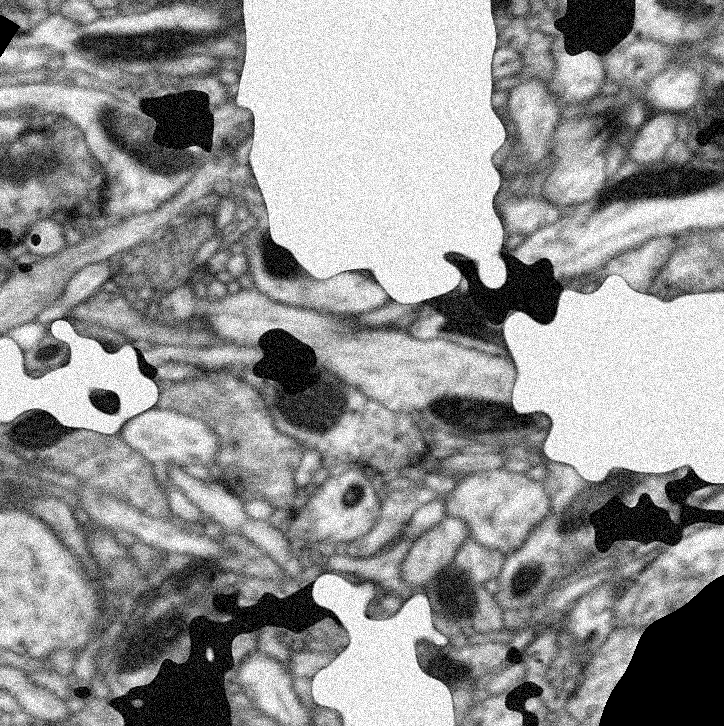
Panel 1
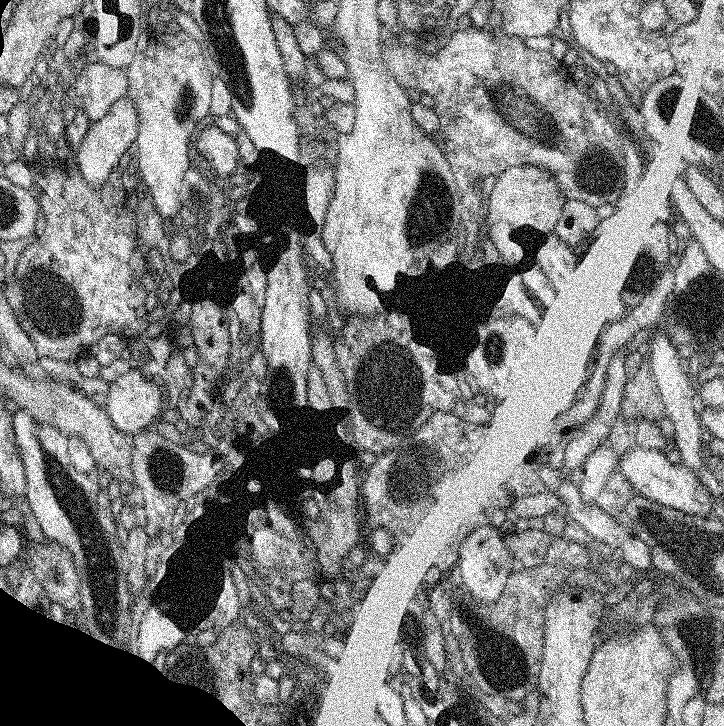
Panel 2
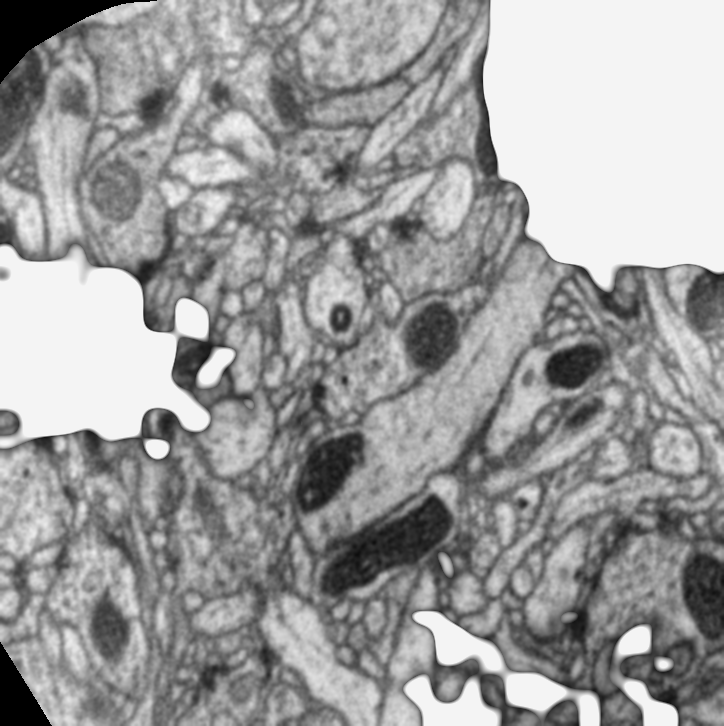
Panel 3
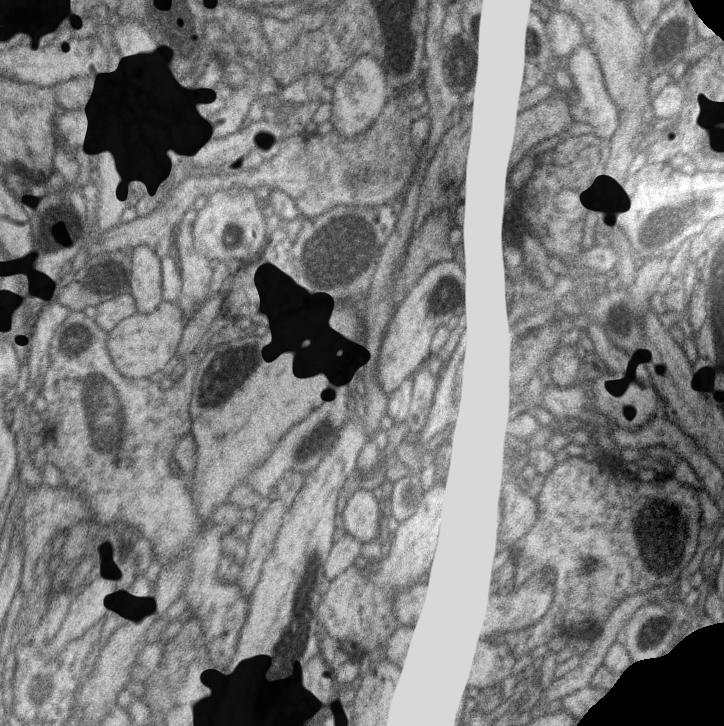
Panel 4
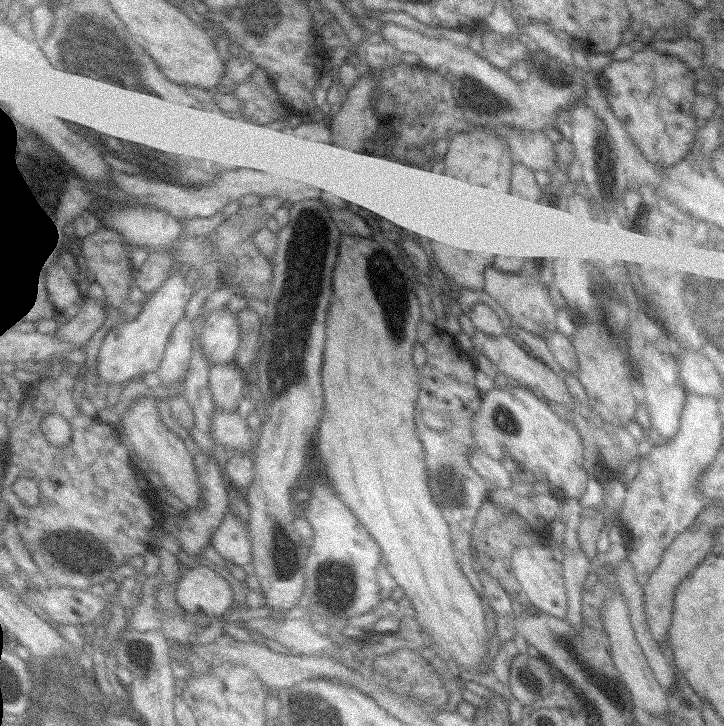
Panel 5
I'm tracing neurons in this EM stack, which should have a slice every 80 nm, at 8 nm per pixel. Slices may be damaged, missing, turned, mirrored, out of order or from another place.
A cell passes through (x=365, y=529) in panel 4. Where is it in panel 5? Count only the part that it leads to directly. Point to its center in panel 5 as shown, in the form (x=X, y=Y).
(x=222, y=339)

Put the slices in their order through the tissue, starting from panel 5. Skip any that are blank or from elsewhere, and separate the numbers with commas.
5, 3, 1, 4, 2

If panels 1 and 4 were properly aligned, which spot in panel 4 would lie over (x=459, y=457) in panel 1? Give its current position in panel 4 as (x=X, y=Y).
(x=197, y=339)

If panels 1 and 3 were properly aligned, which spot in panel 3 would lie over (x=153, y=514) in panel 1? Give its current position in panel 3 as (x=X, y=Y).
(x=390, y=149)

